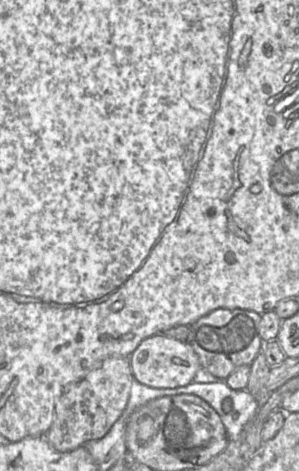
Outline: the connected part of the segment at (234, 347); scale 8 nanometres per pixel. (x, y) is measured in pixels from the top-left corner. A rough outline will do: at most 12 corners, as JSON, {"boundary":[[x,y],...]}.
{"boundary":[[218,308],[190,326],[201,366],[220,380],[262,350],[261,316]]}

